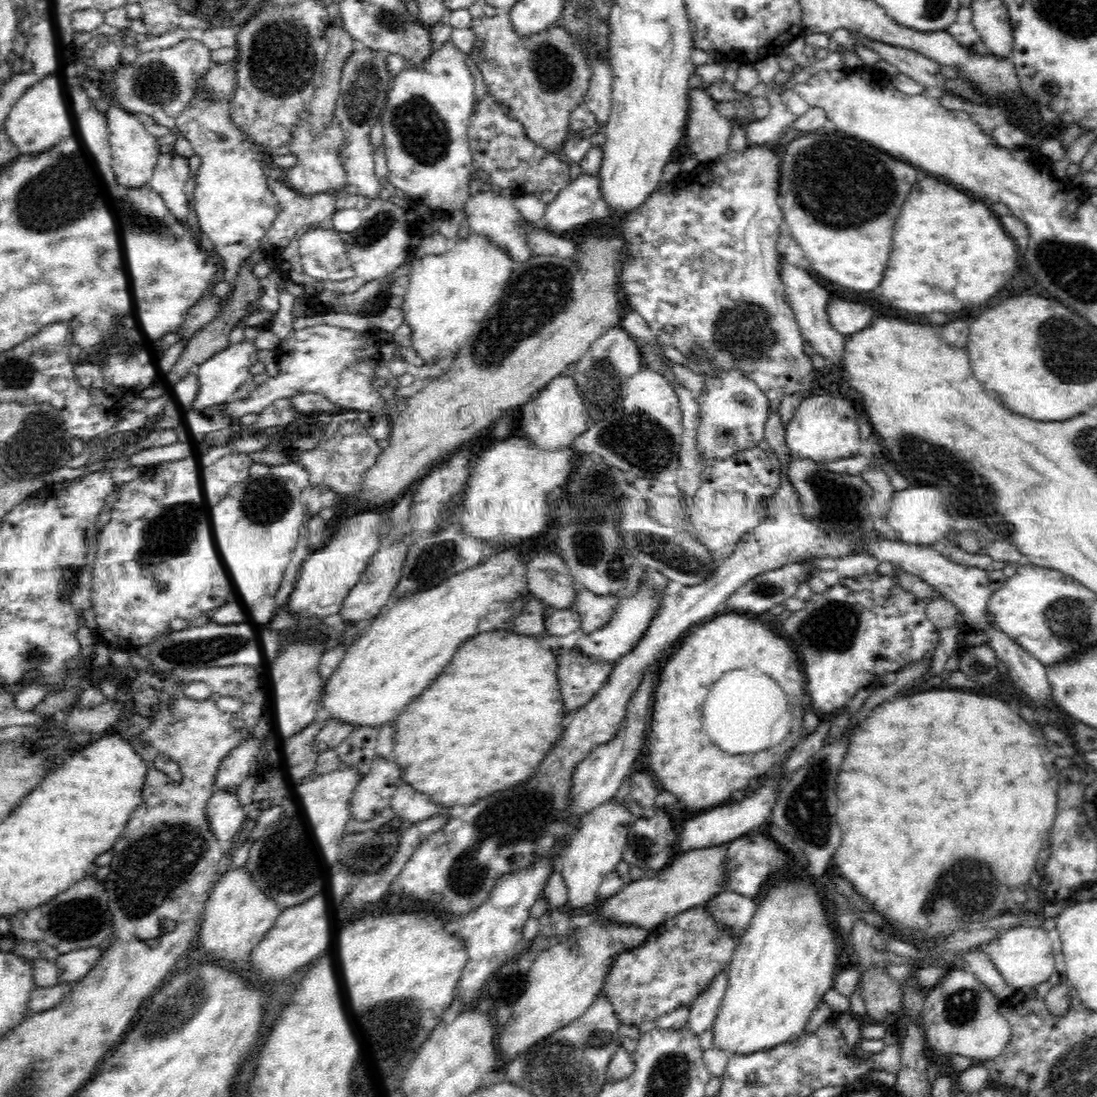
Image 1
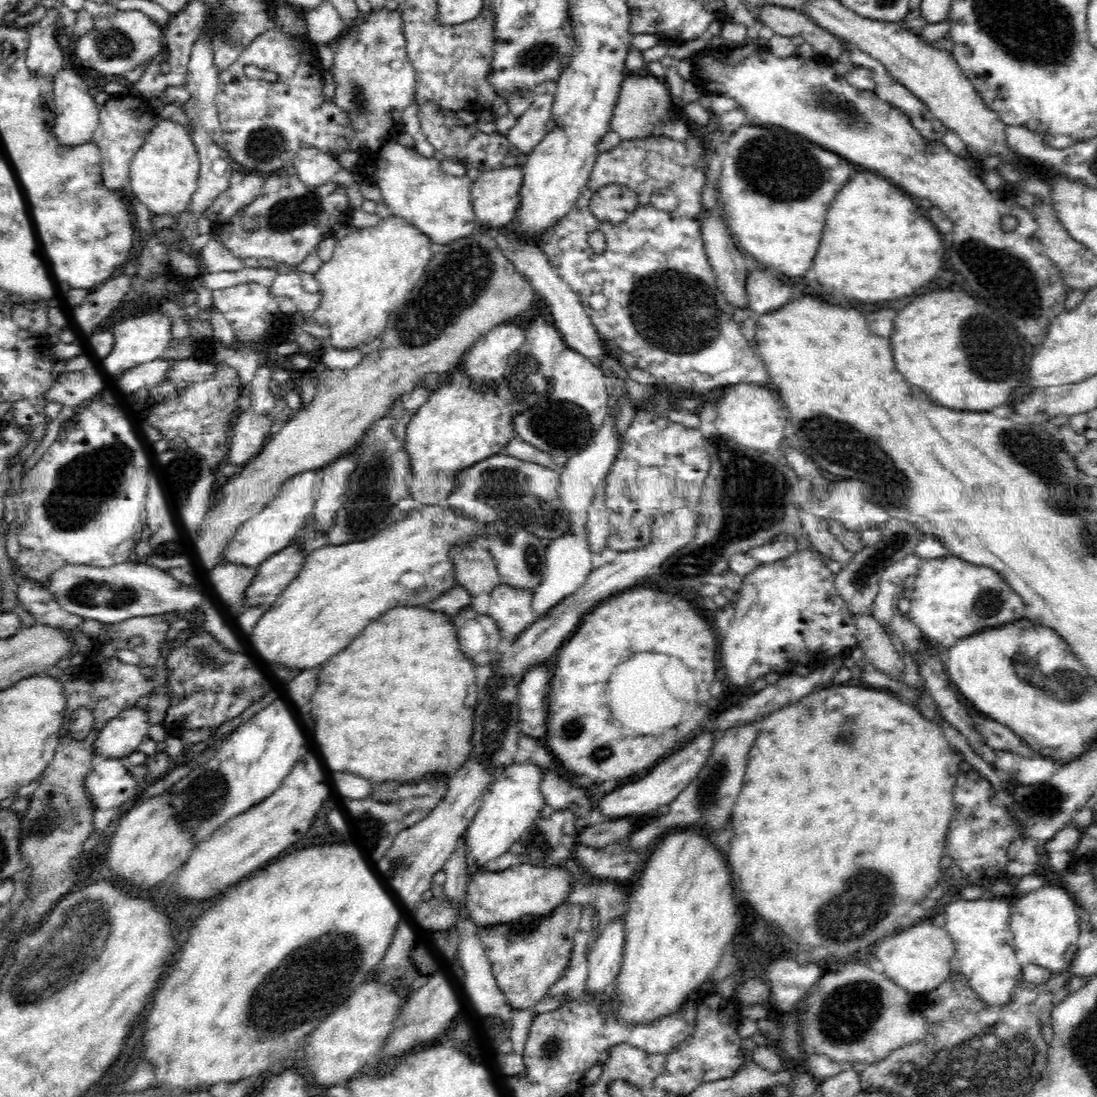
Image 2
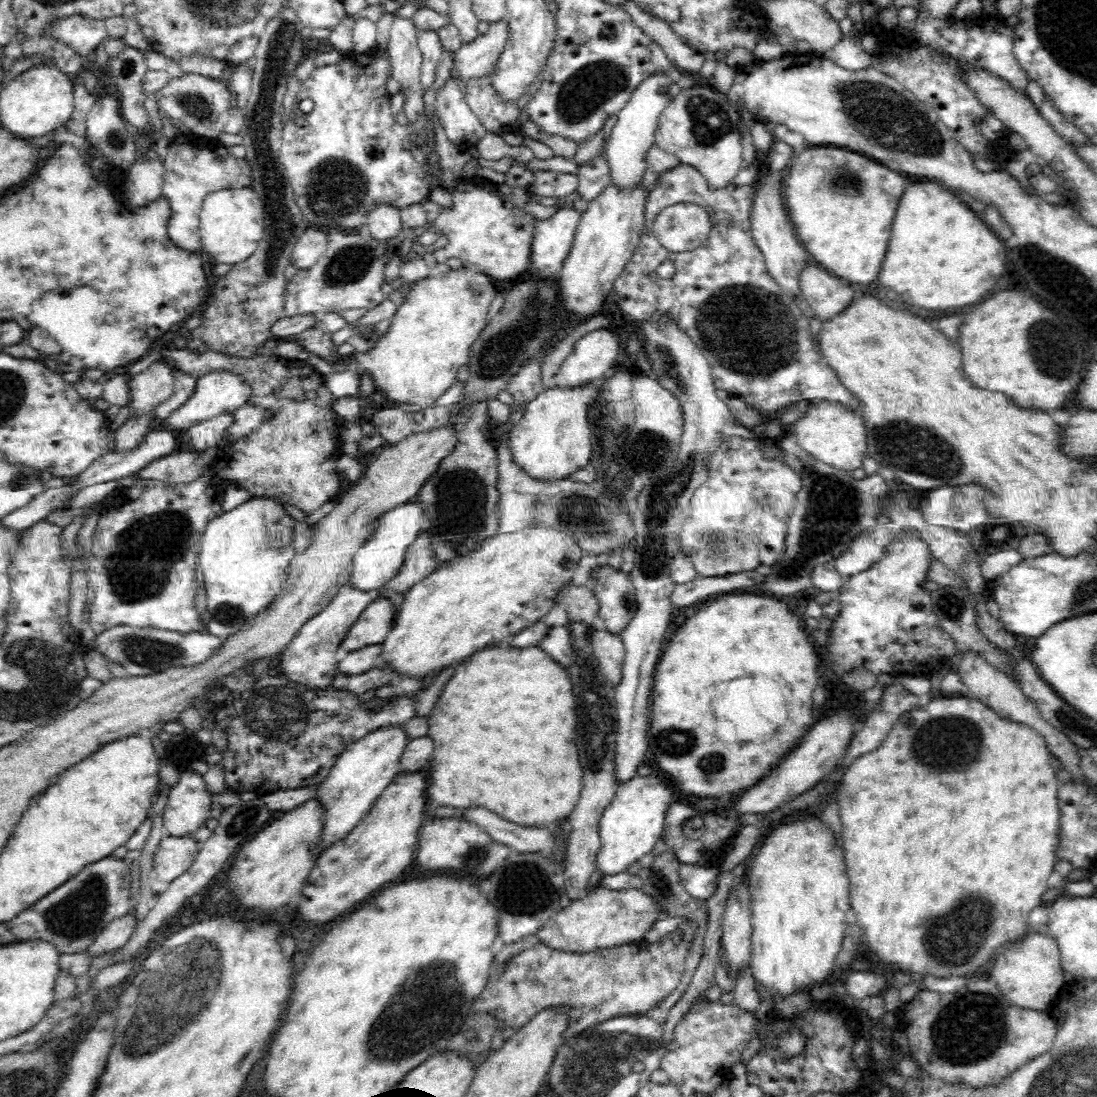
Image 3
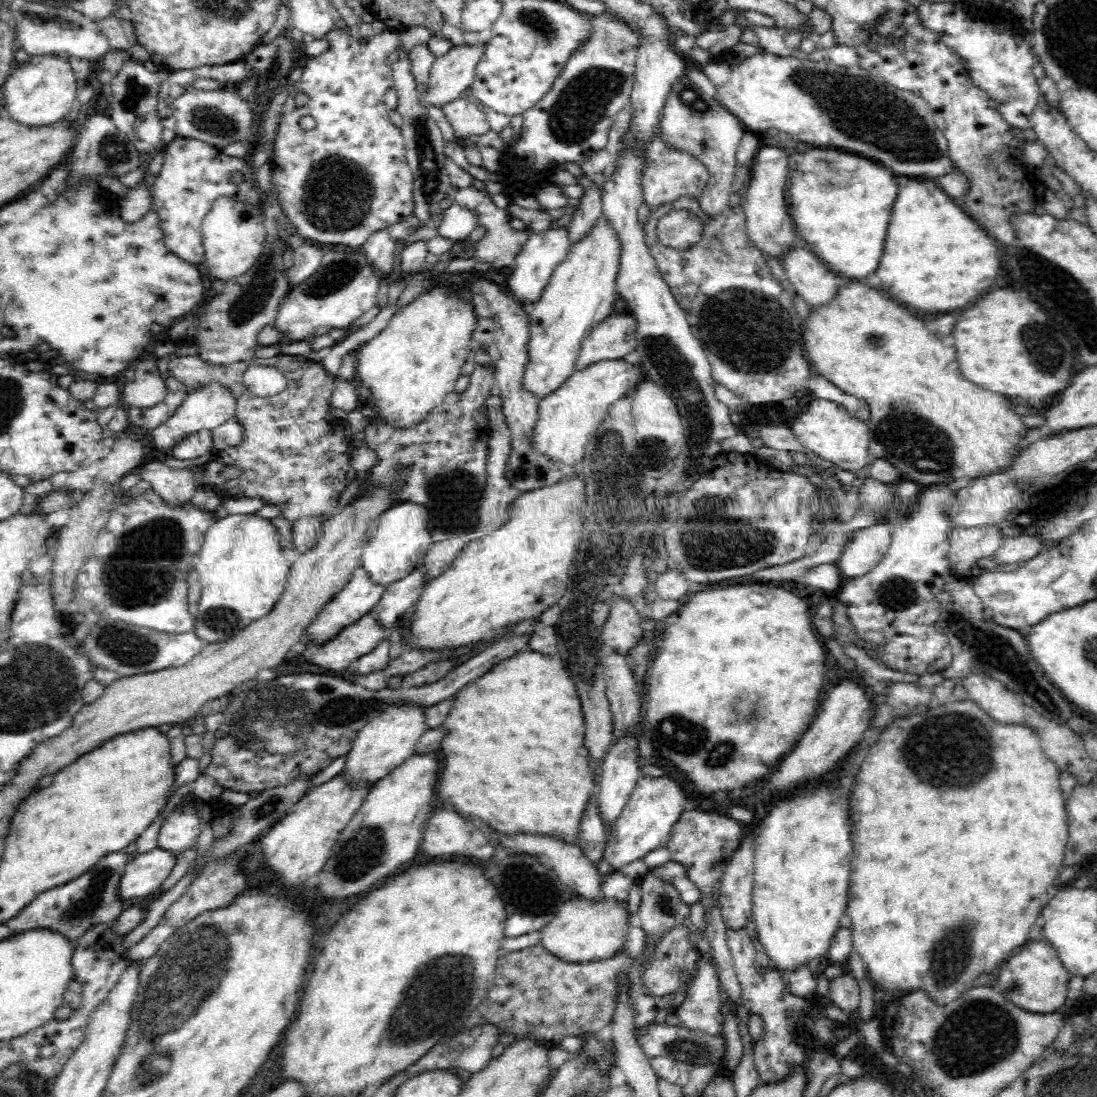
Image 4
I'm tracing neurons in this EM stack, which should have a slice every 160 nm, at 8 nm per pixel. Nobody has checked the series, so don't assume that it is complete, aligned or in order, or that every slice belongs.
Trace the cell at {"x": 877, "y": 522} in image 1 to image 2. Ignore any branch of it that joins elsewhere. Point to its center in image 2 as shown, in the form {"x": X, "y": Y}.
{"x": 816, "y": 529}

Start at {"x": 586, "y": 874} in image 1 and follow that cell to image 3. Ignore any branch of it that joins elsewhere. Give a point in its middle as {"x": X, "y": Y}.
{"x": 630, "y": 826}

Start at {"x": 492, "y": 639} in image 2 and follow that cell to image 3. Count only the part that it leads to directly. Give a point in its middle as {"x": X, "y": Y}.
{"x": 557, "y": 643}

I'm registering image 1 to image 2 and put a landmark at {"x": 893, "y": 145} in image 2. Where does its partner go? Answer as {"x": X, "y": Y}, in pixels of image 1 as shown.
{"x": 954, "y": 152}

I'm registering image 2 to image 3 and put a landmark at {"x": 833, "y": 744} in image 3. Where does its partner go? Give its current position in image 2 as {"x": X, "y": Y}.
{"x": 733, "y": 732}

